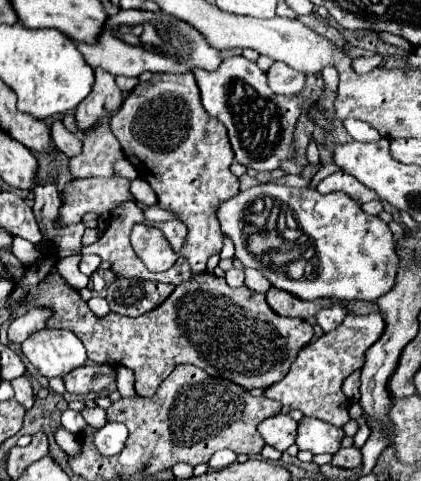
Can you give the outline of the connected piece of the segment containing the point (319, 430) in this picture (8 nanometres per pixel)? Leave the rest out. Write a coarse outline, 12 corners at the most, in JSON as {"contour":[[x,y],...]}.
{"contour":[[301,418],[299,450],[335,454],[345,432],[319,418]]}

